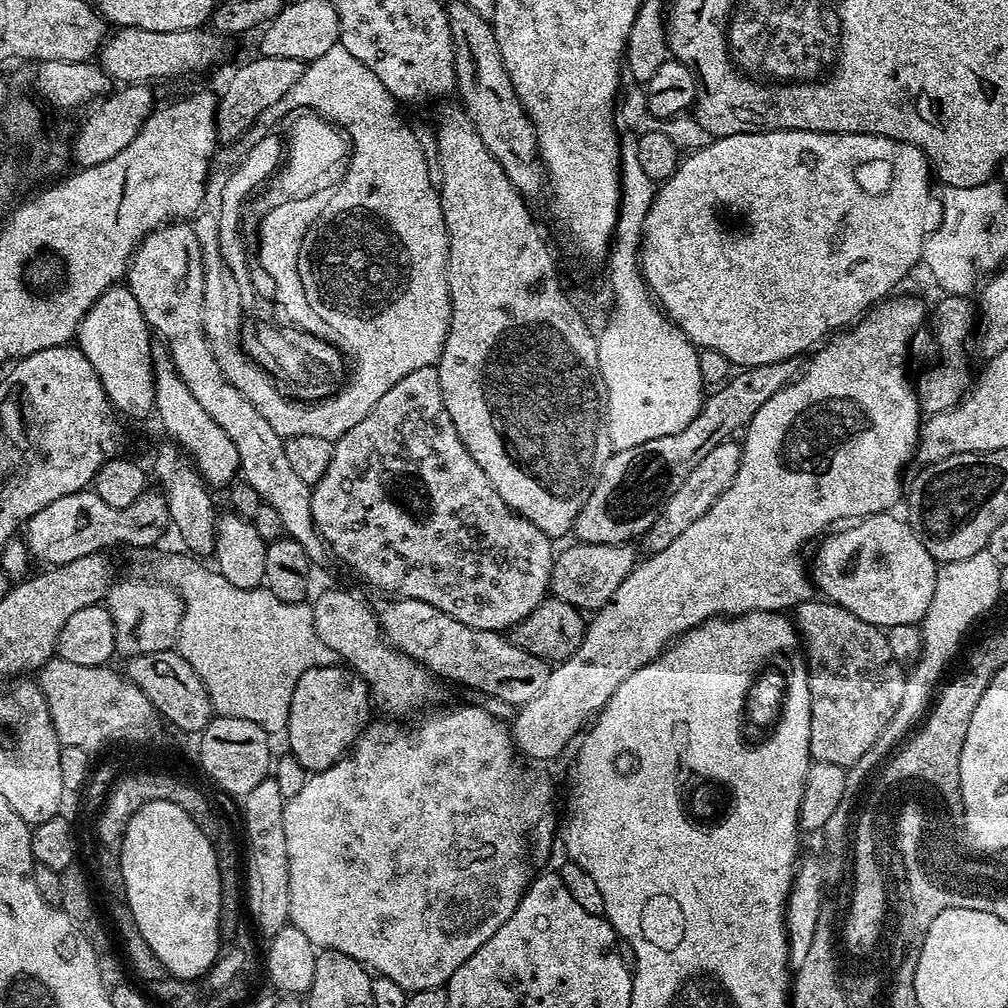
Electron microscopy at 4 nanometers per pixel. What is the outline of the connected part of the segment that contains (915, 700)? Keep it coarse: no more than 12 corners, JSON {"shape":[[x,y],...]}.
{"shape":[[986,550],[937,567],[920,655],[878,742],[848,769],[875,773],[929,711],[968,627],[1000,596]]}

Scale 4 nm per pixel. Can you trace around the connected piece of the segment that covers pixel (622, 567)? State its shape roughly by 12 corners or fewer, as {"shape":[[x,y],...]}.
{"shape":[[572,542],[551,595],[601,608],[638,563],[627,544]]}

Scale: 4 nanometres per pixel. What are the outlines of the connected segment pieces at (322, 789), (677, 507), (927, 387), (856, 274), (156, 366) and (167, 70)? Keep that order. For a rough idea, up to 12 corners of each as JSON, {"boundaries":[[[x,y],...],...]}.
{"boundaries":[[[476,704],[282,814],[289,921],[405,993],[514,914],[552,780]],[[716,444],[642,537],[666,550],[698,522],[738,472],[740,444]],[[968,296],[939,297],[930,328],[936,360],[915,381],[921,409],[958,406],[974,383]],[[861,132],[685,155],[640,269],[697,349],[803,357],[921,263],[930,165]],[[152,344],[156,406],[169,439],[207,485],[240,469],[230,436]],[[116,28],[98,63],[121,85],[200,72],[225,37]]]}

